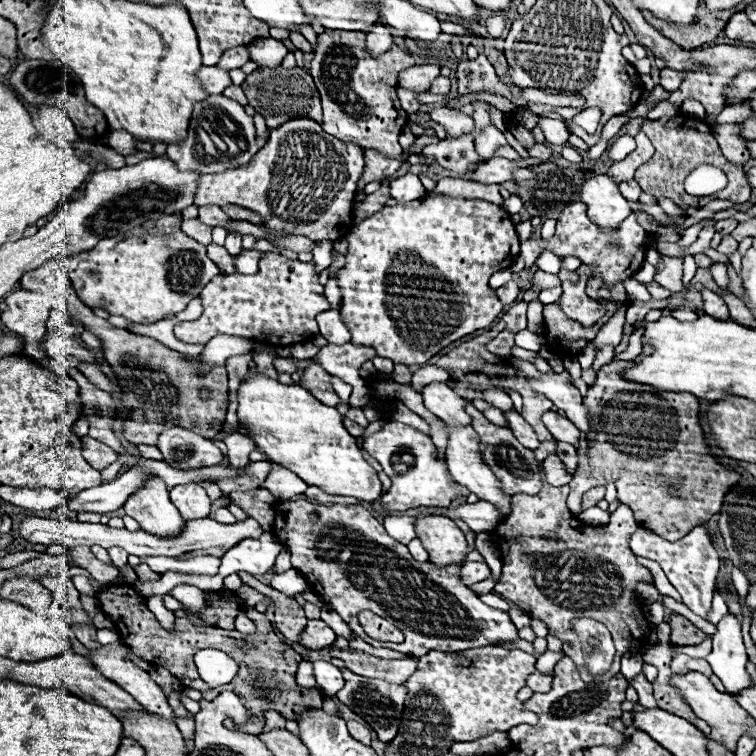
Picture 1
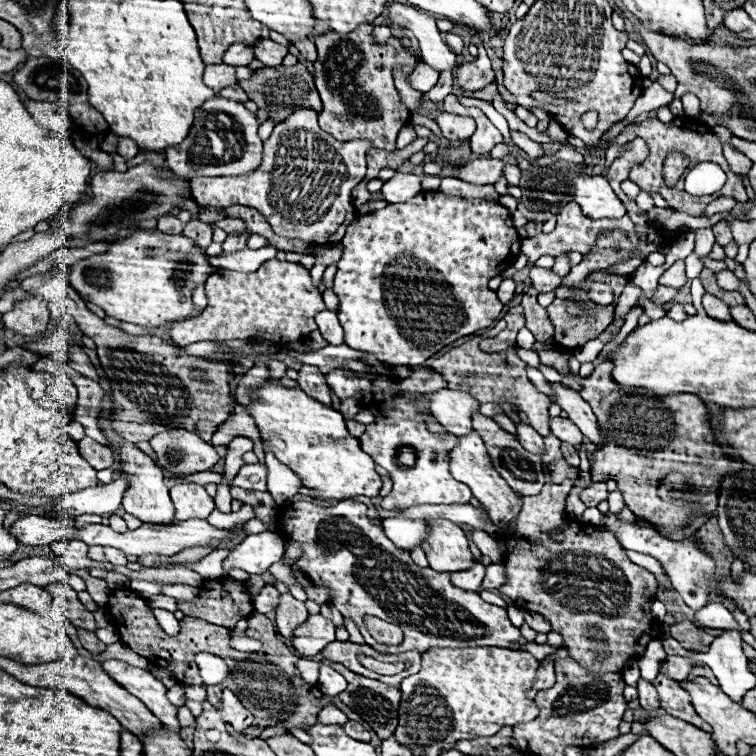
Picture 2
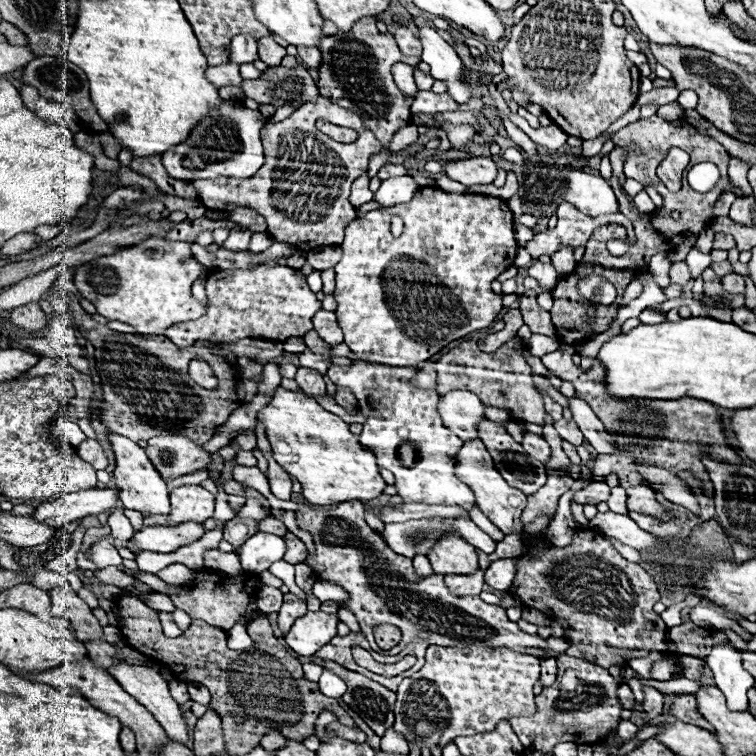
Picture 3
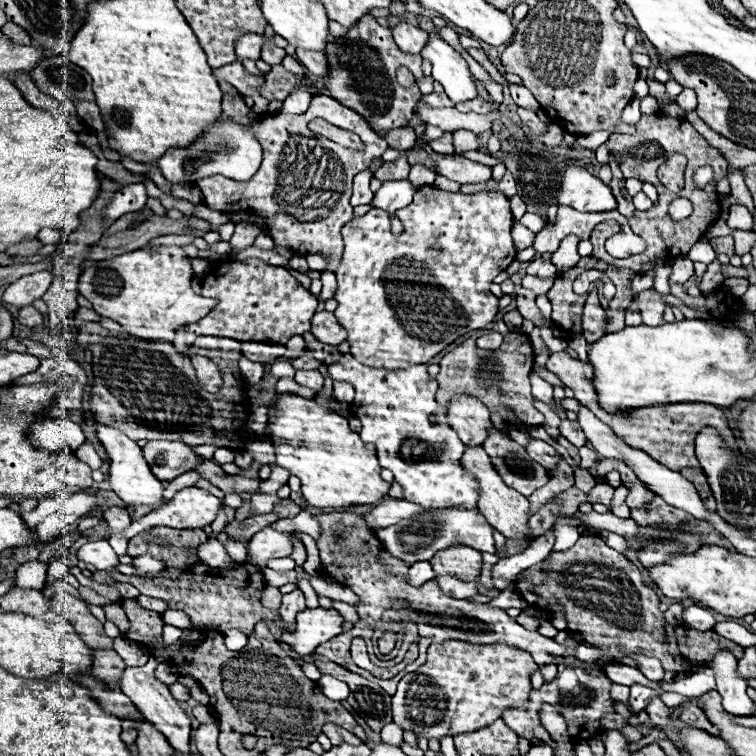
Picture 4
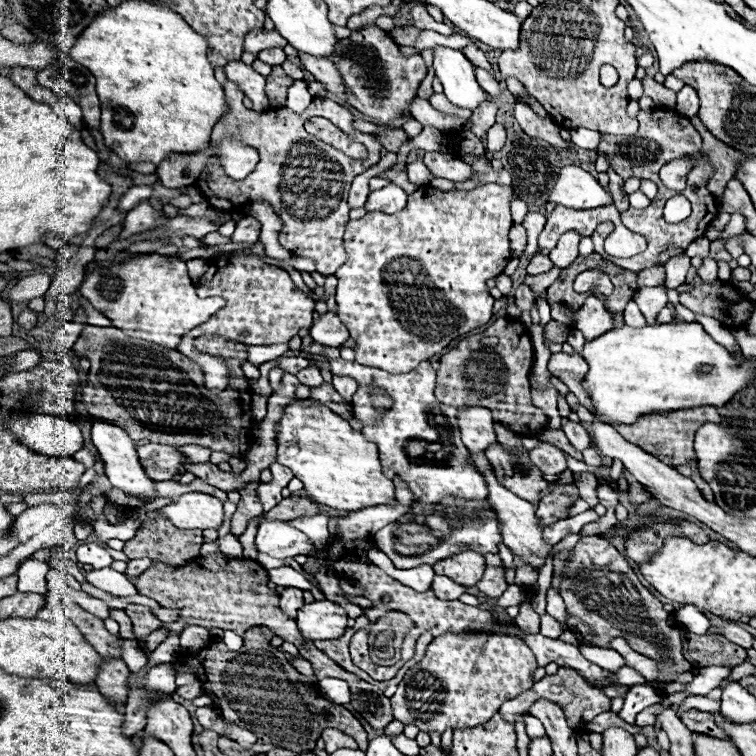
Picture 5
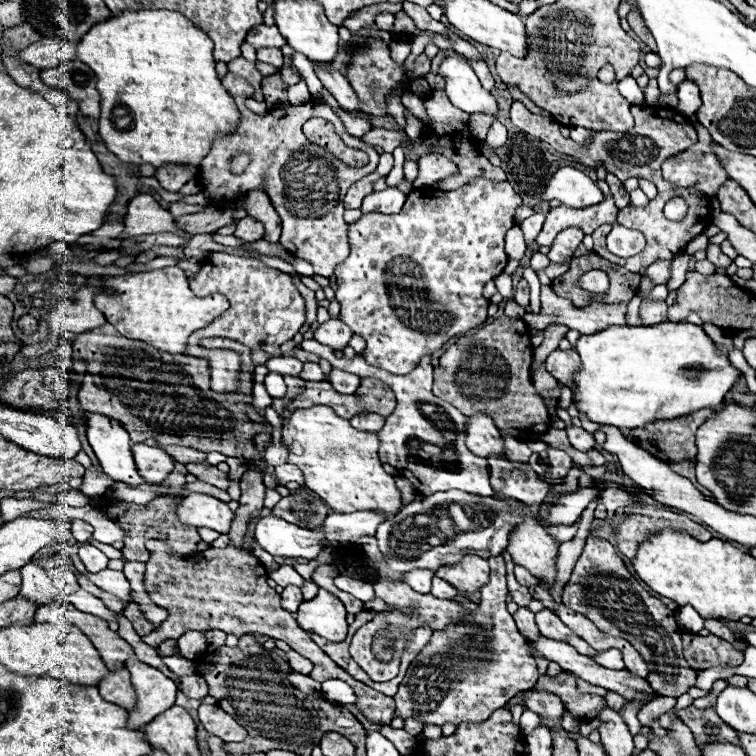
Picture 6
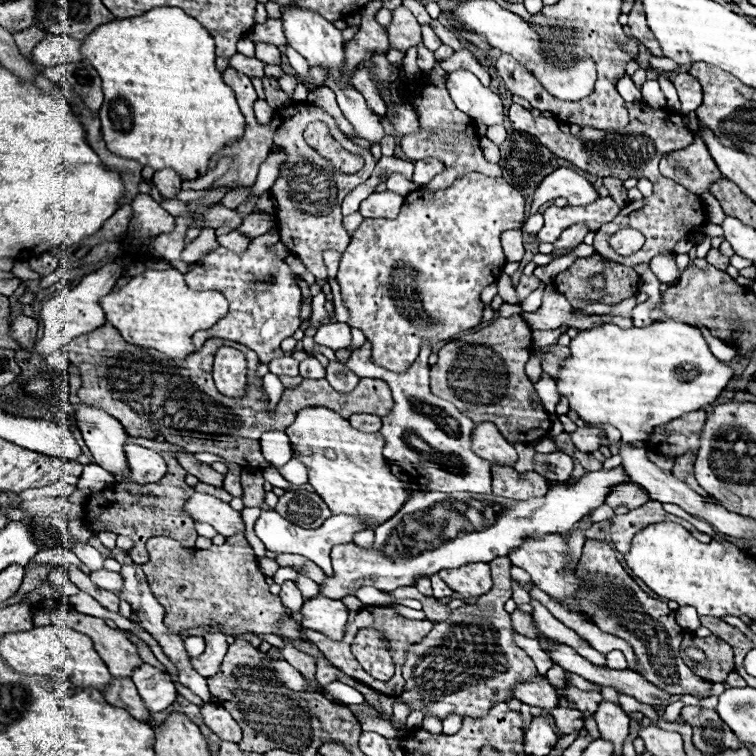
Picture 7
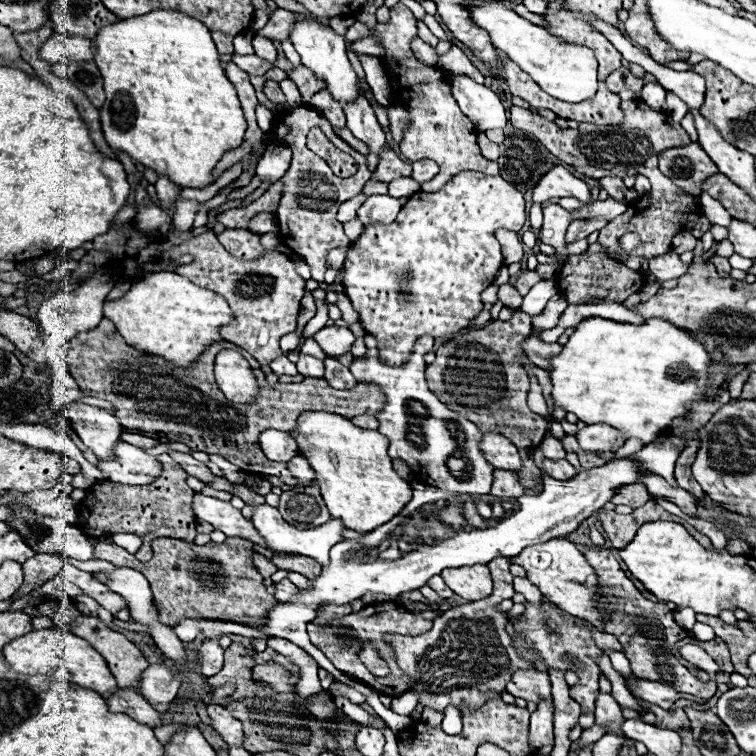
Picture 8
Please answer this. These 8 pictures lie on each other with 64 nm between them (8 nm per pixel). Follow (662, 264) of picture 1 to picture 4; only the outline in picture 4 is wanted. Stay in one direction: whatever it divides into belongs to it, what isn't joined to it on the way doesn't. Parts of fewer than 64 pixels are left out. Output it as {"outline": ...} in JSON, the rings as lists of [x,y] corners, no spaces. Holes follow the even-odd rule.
{"outline":[[[678,256],[672,260],[672,274],[670,284],[684,284],[692,276],[692,262],[686,256]]]}

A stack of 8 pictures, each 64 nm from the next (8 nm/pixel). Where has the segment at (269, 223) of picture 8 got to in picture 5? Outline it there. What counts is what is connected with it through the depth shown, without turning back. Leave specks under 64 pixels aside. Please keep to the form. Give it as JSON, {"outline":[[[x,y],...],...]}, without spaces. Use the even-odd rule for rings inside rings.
{"outline":[[[242,218],[236,222],[236,232],[232,234],[234,244],[256,244],[260,238],[260,222],[254,218]]]}

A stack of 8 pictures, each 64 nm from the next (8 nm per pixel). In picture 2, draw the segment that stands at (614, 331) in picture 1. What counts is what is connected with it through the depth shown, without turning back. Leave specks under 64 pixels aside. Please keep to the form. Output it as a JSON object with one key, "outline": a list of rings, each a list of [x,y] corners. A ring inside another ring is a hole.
{"outline":[[[626,286],[624,292],[622,292],[622,296],[620,296],[620,300],[618,300],[618,304],[616,304],[614,316],[616,316],[616,318],[624,316],[624,314],[628,312],[628,310],[624,310],[624,308],[626,308],[626,306],[634,306],[634,304],[638,302],[638,296],[640,296],[640,288],[638,288],[638,286]]]}

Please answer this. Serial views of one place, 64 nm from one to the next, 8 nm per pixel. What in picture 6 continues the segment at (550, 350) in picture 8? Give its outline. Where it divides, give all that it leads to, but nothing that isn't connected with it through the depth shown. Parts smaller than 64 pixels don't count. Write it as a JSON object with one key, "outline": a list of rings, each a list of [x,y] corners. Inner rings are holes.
{"outline":[[[554,350],[548,358],[546,358],[546,368],[548,372],[564,386],[576,390],[574,384],[574,374],[580,370],[582,360],[578,356],[576,350]]]}

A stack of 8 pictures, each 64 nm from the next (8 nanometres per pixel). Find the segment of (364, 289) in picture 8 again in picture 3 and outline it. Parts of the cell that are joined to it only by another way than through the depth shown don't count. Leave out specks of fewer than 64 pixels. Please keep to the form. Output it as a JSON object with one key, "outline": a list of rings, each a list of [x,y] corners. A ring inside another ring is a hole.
{"outline":[[[420,188],[414,198],[406,204],[398,204],[398,206],[390,206],[390,208],[378,208],[368,212],[362,218],[352,220],[346,226],[346,236],[342,242],[342,258],[340,262],[334,266],[336,270],[336,290],[334,290],[334,298],[338,302],[336,308],[336,316],[338,316],[338,324],[344,330],[344,342],[348,344],[348,348],[358,354],[360,360],[370,362],[370,364],[386,364],[386,366],[416,366],[428,358],[432,358],[436,352],[440,352],[444,346],[448,346],[450,342],[474,332],[474,330],[482,330],[488,328],[494,318],[498,316],[498,312],[502,310],[502,296],[494,294],[490,284],[492,280],[496,280],[498,274],[502,274],[508,266],[514,264],[516,252],[518,252],[518,244],[514,238],[514,214],[510,212],[510,208],[506,206],[504,200],[496,198],[496,196],[472,196],[472,194],[448,194],[442,192],[438,188]],[[392,216],[402,218],[404,222],[404,232],[400,238],[394,238],[390,228],[392,228]],[[390,288],[446,288],[446,290],[390,290]]]}

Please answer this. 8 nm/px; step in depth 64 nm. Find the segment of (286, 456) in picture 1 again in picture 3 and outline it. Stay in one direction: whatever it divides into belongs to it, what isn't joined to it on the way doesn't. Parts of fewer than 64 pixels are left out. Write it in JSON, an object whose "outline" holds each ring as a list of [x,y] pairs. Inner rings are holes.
{"outline":[[[276,388],[270,402],[258,412],[258,420],[266,428],[278,464],[302,484],[310,504],[326,506],[348,500],[366,502],[382,494],[386,482],[378,472],[374,454],[358,442],[358,436],[348,430],[348,424],[340,416],[324,410],[304,392]]]}

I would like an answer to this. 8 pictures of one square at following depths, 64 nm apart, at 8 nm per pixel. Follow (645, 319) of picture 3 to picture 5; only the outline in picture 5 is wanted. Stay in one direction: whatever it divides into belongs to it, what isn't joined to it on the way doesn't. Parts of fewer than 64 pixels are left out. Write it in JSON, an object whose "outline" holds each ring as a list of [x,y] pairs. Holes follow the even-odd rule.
{"outline":[[[660,286],[640,288],[640,290],[634,294],[634,302],[640,306],[640,310],[642,310],[644,318],[646,318],[646,324],[654,326],[654,324],[658,324],[658,322],[656,322],[658,312],[668,304],[668,296],[666,296],[666,290],[660,288]]]}

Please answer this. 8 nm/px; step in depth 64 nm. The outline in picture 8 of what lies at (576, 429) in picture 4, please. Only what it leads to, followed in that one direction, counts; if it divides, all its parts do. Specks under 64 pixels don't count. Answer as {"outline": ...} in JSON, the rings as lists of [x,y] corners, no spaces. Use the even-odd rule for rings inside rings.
{"outline":[[[590,424],[578,430],[576,440],[586,452],[608,452],[624,444],[622,434],[608,424]]]}

